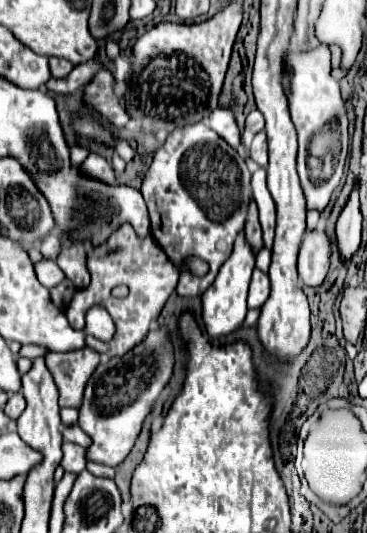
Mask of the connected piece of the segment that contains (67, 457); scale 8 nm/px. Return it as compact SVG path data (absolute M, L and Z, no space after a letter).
M62 443L62 463L66 473L80 473L86 469L86 459L84 459L84 449L82 445L74 443Z

